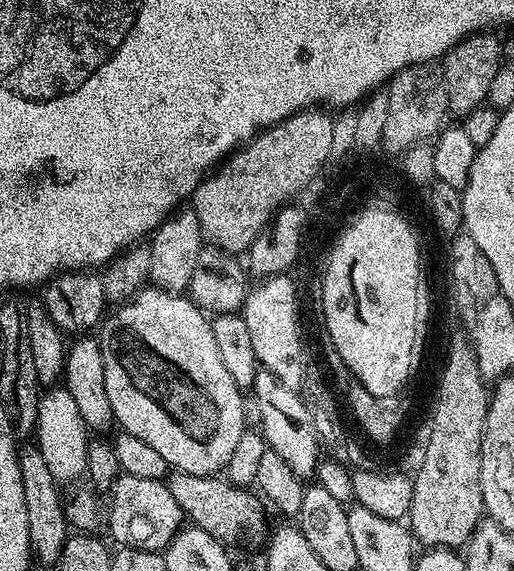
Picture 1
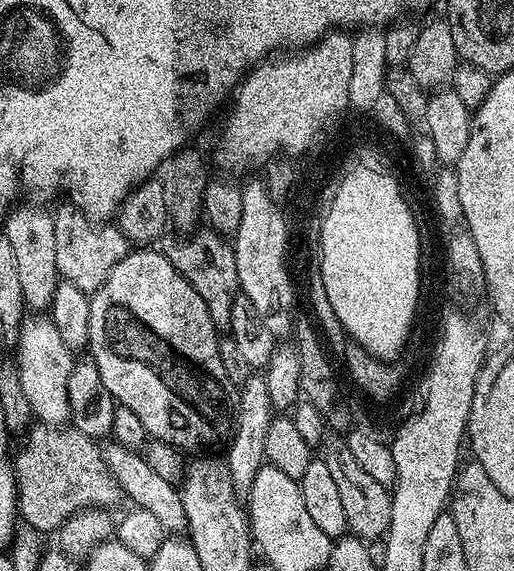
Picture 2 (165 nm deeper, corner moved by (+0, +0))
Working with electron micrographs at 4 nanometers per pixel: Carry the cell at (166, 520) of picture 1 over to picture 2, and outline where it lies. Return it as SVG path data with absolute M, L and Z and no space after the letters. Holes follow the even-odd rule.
M33 425L23 437L24 442L21 444L17 454L13 455L13 472L16 480L16 496L17 496L17 509L23 523L34 526L35 529L40 531L42 534L50 534L56 531L61 526L61 522L65 521L66 518L72 517L74 513L92 507L96 508L110 508L112 504L116 503L122 498L122 493L117 485L116 479L108 472L108 467L105 464L103 457L103 451L101 447L90 438L86 438L81 431L71 426L57 426L57 425Z

